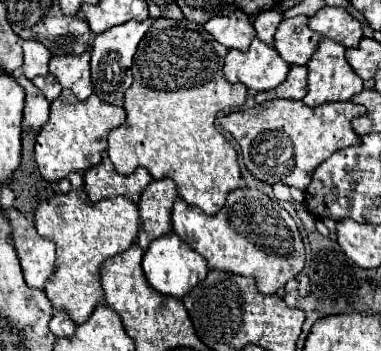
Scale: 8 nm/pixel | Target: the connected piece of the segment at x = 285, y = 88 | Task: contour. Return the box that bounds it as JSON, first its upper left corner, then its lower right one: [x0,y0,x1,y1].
[256,65,306,103]

